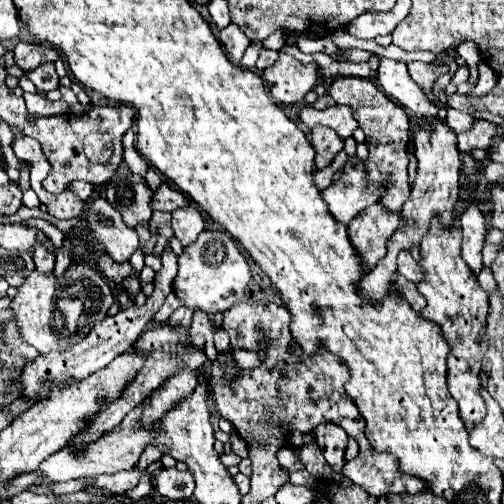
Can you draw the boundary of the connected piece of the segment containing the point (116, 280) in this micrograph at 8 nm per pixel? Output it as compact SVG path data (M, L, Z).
M103 254L99 260L97 260L97 266L101 270L101 276L105 276L107 280L111 280L115 286L121 286L121 280L129 274L135 272L135 268L131 266L131 262L113 262L113 258L109 254Z

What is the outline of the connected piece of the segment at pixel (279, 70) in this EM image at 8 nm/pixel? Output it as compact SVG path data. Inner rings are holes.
M279 52L279 58L263 70L263 78L277 104L301 104L317 82L317 64L305 66L291 54Z

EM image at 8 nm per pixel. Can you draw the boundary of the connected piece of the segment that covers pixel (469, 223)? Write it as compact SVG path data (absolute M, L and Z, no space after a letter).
M467 206L467 210L461 214L461 228L463 228L463 246L461 256L467 262L467 266L479 274L483 262L481 262L481 248L485 244L485 216L479 206Z

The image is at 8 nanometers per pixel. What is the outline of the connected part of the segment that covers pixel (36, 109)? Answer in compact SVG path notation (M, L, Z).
M25 92L23 98L25 98L25 102L27 102L29 122L33 122L37 116L55 116L55 114L61 114L61 112L69 112L69 106L67 106L63 100L51 102L51 100L47 100L45 96L41 96L41 94L31 94L31 92Z

